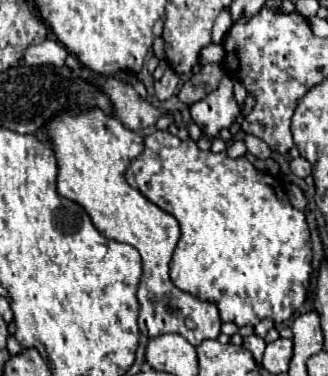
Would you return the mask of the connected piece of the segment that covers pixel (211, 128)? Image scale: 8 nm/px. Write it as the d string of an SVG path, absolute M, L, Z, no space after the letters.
M224 76L218 90L190 106L190 114L200 130L210 138L218 136L220 130L230 128L240 114L240 106L232 94L232 78Z

